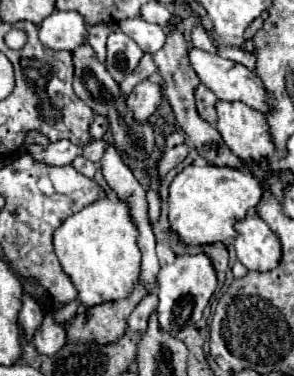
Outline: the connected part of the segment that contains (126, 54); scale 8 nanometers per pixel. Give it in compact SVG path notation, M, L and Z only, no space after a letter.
M116 30L108 38L108 52L106 52L106 68L114 76L116 82L122 82L142 58L142 48L124 32Z

